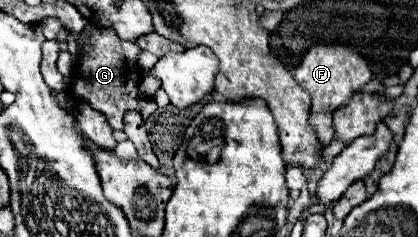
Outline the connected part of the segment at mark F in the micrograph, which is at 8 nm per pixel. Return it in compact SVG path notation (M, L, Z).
M316 45L312 47L302 63L296 67L294 71L294 79L310 93L312 97L312 111L308 117L308 123L314 127L318 141L322 143L322 147L326 147L332 137L334 137L334 129L332 129L332 113L346 105L348 99L352 99L352 95L356 91L360 91L370 79L372 79L372 71L368 69L366 61L350 47L334 47L334 45Z

